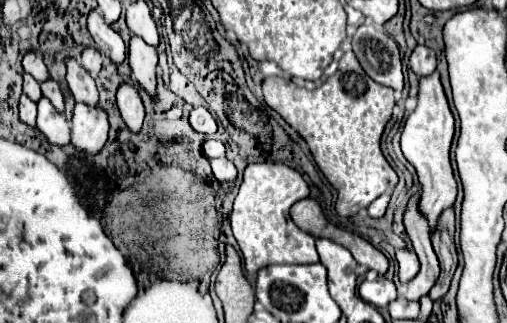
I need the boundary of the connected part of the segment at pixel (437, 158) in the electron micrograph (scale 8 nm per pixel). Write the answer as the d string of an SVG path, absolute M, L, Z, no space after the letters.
M438 71L432 73L432 77L422 77L420 79L420 93L418 93L418 105L412 115L408 115L402 135L400 135L400 149L404 157L414 165L420 181L420 201L418 209L426 217L430 225L430 235L438 227L440 215L454 207L456 201L456 179L450 163L450 145L452 145L452 135L454 135L454 117L450 113L440 75Z

